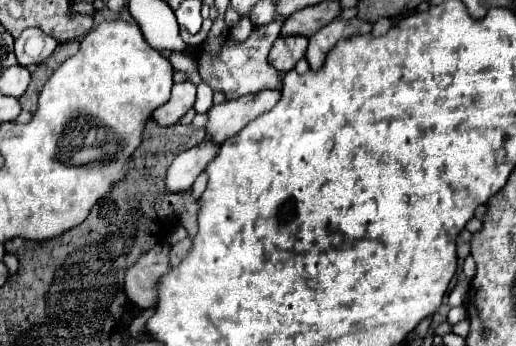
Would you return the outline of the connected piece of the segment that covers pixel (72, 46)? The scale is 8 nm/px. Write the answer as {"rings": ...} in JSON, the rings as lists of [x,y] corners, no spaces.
{"rings":[[[69,40],[69,42],[63,42],[63,44],[59,44],[59,64],[61,62],[65,62],[71,54],[75,54],[77,50],[79,50],[79,40]]]}

